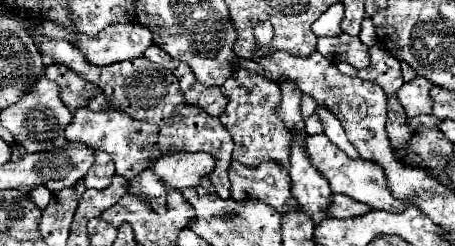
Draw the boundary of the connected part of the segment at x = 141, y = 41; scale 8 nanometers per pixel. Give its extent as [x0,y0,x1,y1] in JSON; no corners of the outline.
[37,22,153,64]

